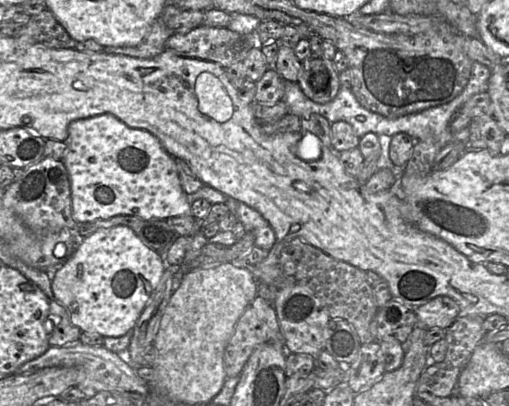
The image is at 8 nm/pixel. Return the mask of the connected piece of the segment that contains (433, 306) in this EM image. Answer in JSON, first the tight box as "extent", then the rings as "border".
{"extent":[415,296,461,329],"border":[[[437,296],[415,308],[419,326],[447,329],[461,315],[459,304],[449,296]]]}

